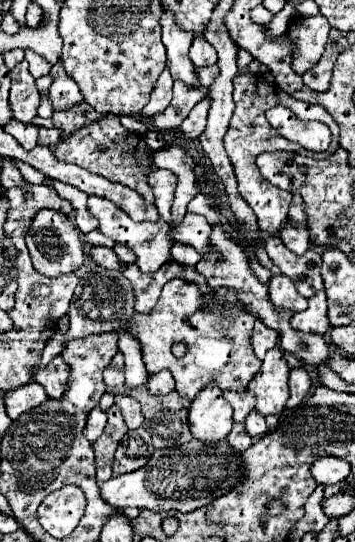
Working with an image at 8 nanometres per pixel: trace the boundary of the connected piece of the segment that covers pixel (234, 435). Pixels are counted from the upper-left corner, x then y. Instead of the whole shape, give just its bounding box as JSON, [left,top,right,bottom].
[228,423,252,451]

